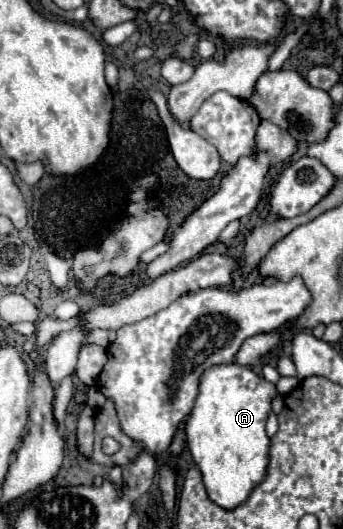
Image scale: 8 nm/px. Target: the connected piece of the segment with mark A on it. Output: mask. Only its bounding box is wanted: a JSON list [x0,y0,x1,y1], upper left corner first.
[185,363,277,509]

